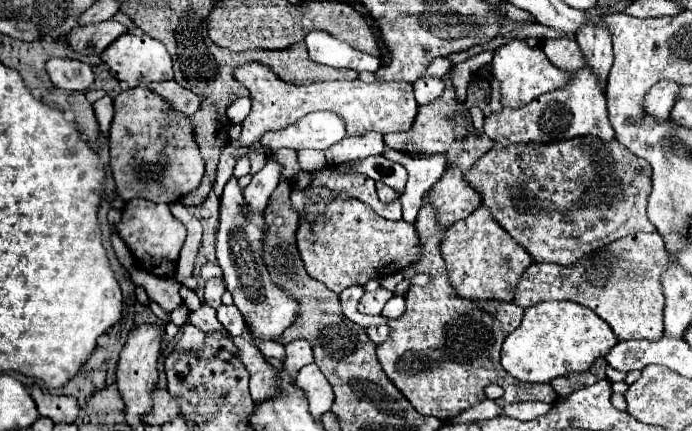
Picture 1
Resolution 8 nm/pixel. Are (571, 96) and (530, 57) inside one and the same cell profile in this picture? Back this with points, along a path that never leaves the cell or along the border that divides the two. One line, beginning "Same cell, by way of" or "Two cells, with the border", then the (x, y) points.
Two cells, with the border (504, 107), (519, 109), (530, 104), (536, 97), (542, 96), (544, 93), (565, 89), (573, 81), (574, 72)

